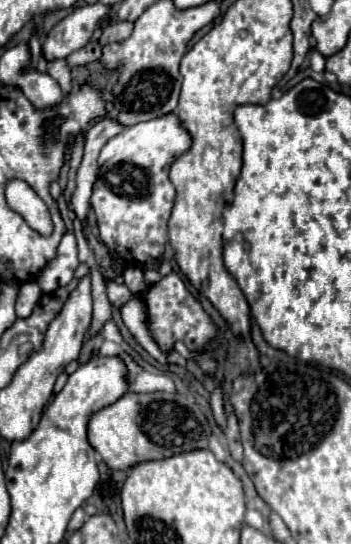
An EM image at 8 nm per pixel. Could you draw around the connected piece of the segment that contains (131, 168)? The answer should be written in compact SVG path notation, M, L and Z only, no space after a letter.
M175 113L125 127L107 141L99 155L99 175L93 185L91 207L95 203L101 241L115 257L123 261L129 261L131 257L139 267L151 267L163 257L167 245L167 221L175 201L169 169L179 155L187 153L187 149L191 149L191 135Z

